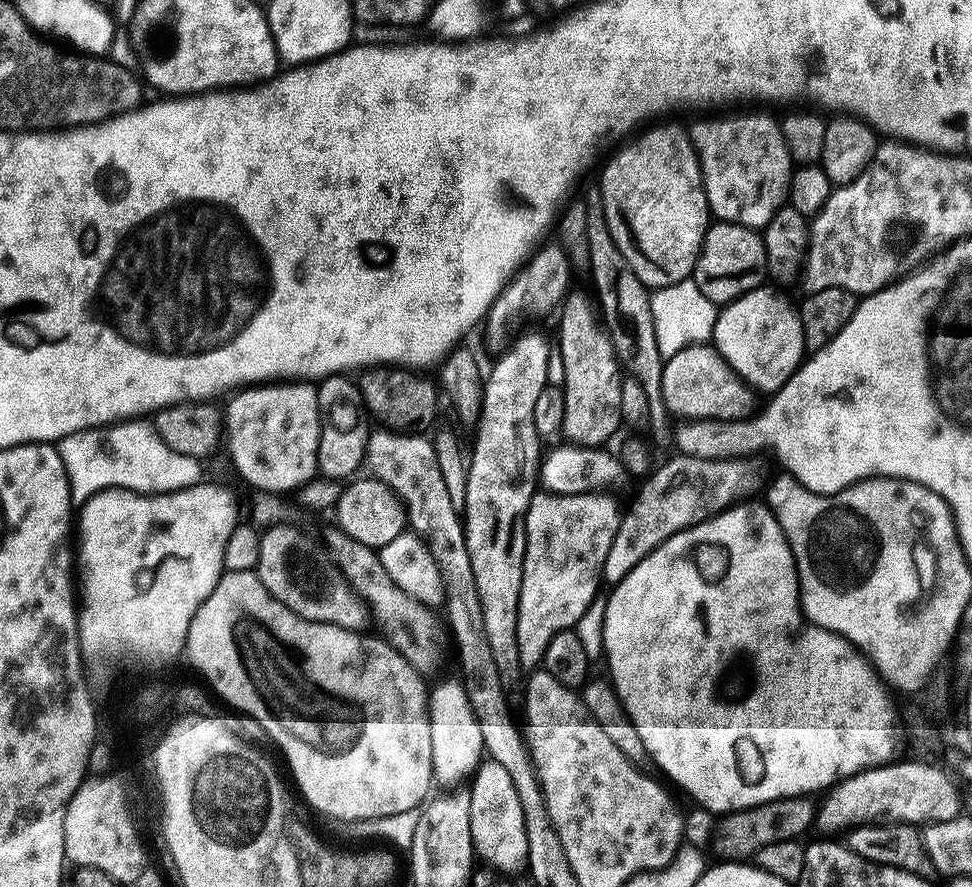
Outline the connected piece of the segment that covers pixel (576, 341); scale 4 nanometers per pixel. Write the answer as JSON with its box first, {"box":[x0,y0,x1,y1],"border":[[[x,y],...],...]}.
{"box":[558,290,622,448],"border":[[[576,290],[569,291],[562,301],[562,311],[559,313],[561,316],[558,351],[564,371],[562,436],[565,436],[568,439],[565,441],[572,446],[600,448],[607,445],[604,443],[622,428],[620,418],[622,376],[618,371],[618,361],[615,352],[612,351],[612,345],[608,343],[608,337],[594,315],[593,301],[589,300]]]}

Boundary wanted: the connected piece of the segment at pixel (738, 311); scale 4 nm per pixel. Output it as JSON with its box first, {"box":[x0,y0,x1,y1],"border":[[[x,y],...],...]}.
{"box":[712,296,802,394],"border":[[[740,296],[719,313],[712,331],[714,347],[720,356],[755,389],[775,394],[802,363],[800,314],[780,296]]]}

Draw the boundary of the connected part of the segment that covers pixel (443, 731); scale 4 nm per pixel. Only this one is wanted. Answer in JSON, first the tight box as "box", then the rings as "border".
{"box":[428,680,485,790],"border":[[[448,680],[431,689],[428,698],[430,721],[430,746],[432,747],[432,779],[446,790],[469,779],[482,763],[485,755],[482,730],[472,713],[470,702],[464,693],[463,683]]]}

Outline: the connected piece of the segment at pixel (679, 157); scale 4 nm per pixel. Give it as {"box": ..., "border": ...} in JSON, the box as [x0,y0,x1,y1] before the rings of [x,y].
{"box":[598,126,710,290],"border":[[[660,126],[649,127],[652,129],[641,140],[633,139],[628,142],[633,144],[625,143],[615,153],[617,156],[605,166],[600,176],[598,189],[600,200],[604,203],[606,226],[618,250],[622,250],[622,258],[626,258],[630,270],[634,270],[634,274],[649,290],[674,286],[691,277],[696,259],[700,257],[704,236],[710,227],[704,175],[700,172],[700,160],[691,139],[676,128],[656,127]]]}

